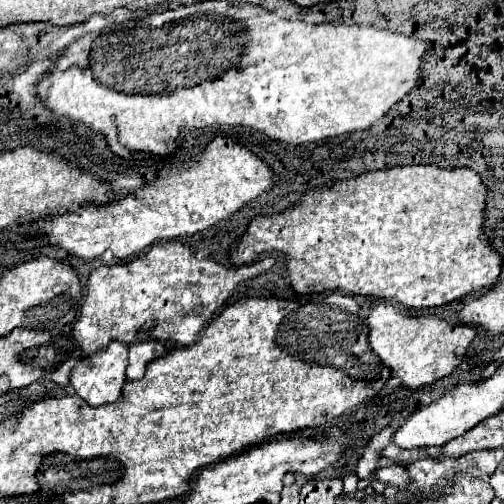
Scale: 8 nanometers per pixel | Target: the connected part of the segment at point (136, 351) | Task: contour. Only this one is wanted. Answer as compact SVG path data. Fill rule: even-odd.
M142 341L142 343L132 343L130 345L130 363L126 369L126 377L128 381L132 379L140 379L144 375L146 365L152 359L158 359L166 353L166 347L160 341Z

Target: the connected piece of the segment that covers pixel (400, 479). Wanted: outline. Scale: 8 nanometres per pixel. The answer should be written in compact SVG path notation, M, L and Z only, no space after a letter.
M388 465L382 469L376 469L376 475L382 483L392 485L392 487L400 487L400 489L408 489L412 483L406 467L400 467L400 465Z

